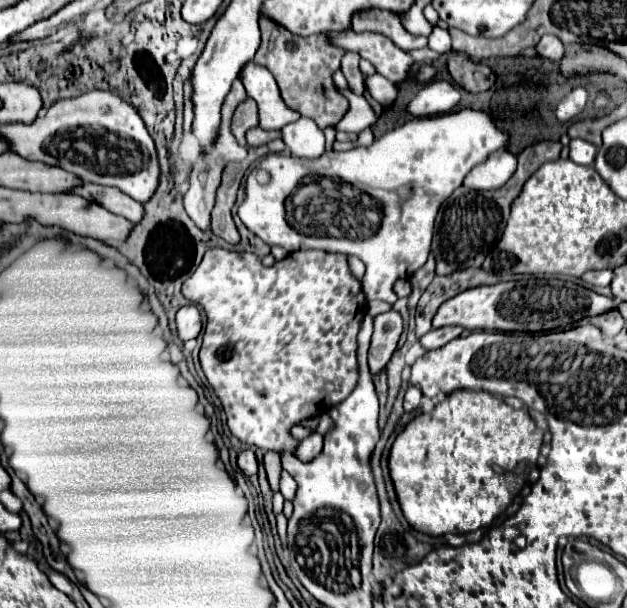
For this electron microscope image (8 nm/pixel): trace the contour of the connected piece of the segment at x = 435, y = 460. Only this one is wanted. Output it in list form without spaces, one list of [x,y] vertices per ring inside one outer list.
[[[458,390],[450,394],[448,400],[440,402],[430,414],[418,414],[390,450],[390,476],[406,520],[430,536],[448,532],[464,534],[490,526],[506,512],[514,496],[524,488],[530,470],[536,468],[542,438],[544,432],[538,430],[526,410],[516,410],[488,392]]]

